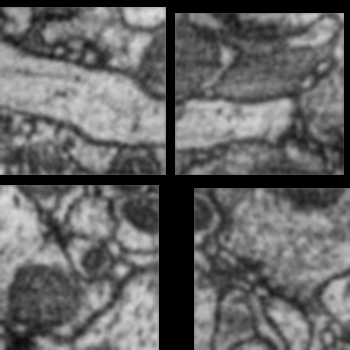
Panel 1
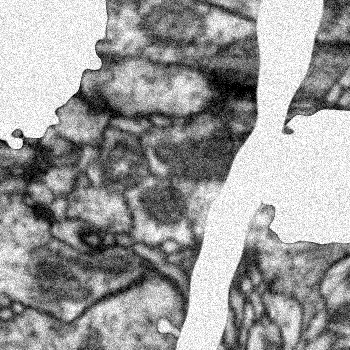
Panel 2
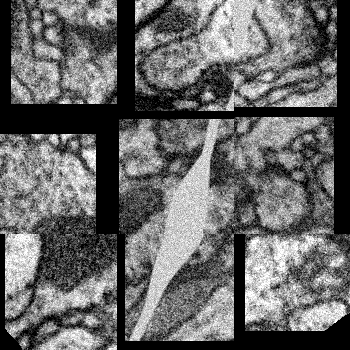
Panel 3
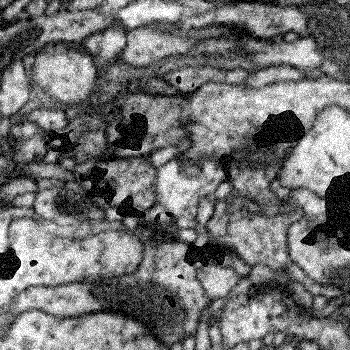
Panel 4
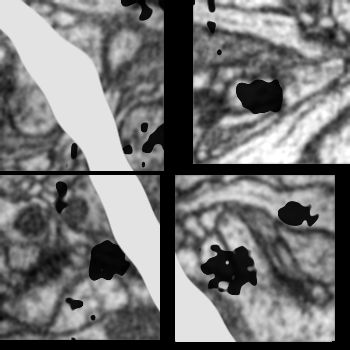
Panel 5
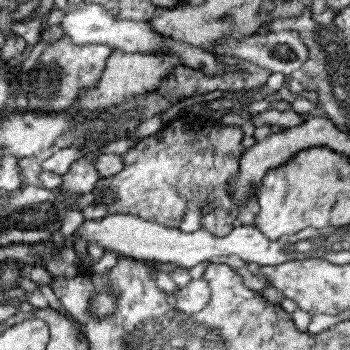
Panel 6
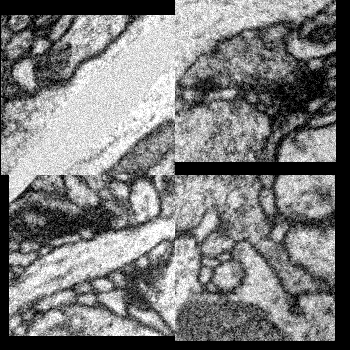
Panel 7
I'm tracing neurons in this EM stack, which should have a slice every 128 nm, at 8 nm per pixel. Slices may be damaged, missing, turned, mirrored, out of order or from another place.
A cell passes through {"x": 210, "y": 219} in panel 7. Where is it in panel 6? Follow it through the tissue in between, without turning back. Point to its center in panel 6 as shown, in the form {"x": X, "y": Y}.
{"x": 191, "y": 223}

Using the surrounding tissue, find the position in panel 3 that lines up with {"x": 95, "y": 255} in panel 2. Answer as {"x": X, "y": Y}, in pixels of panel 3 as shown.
{"x": 200, "y": 68}

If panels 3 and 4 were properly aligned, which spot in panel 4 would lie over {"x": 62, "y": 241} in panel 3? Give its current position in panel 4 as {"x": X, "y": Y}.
{"x": 279, "y": 155}

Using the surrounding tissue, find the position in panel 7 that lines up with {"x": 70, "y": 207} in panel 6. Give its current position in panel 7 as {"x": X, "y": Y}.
{"x": 140, "y": 208}

